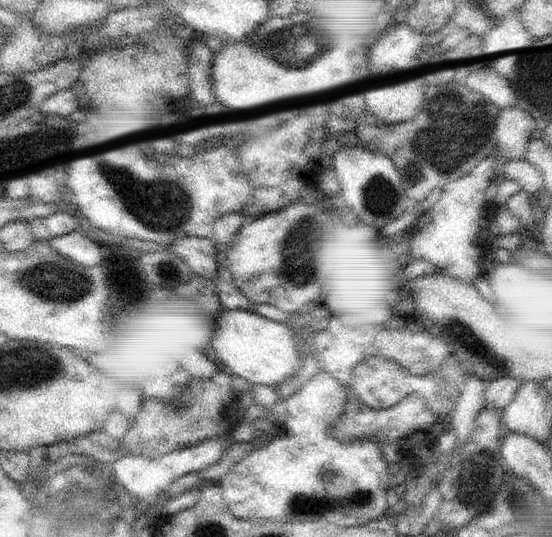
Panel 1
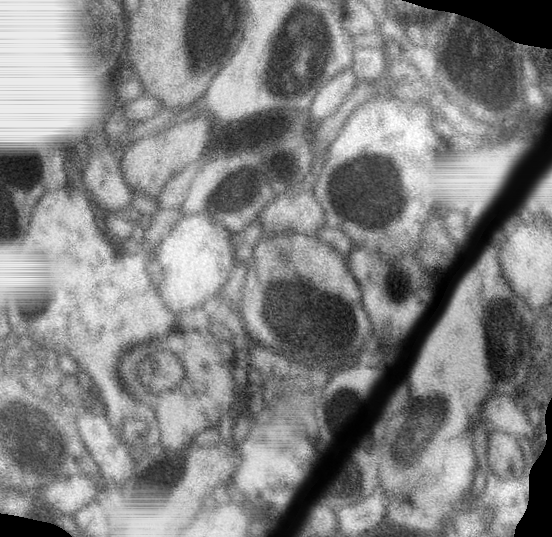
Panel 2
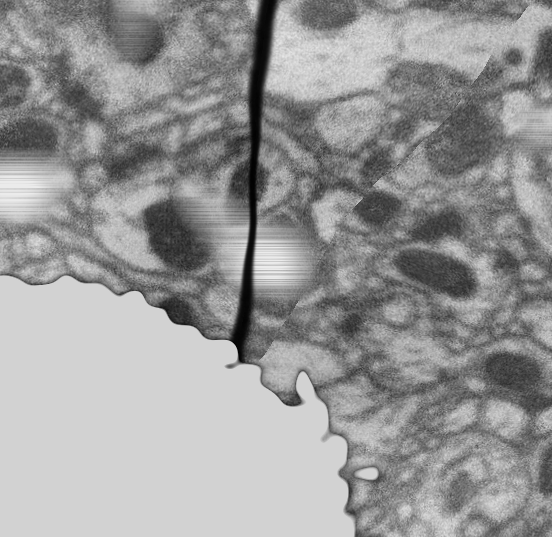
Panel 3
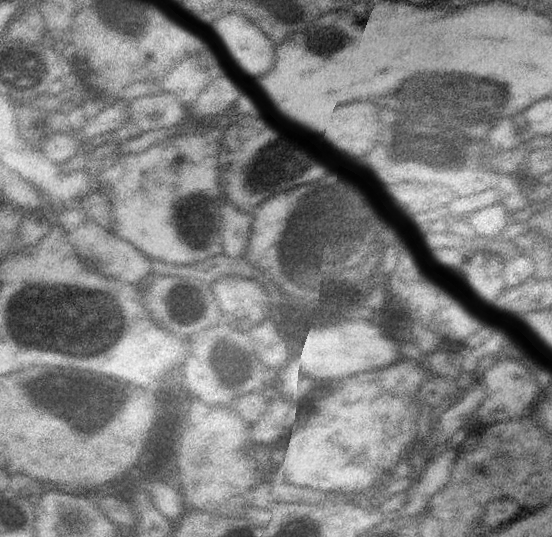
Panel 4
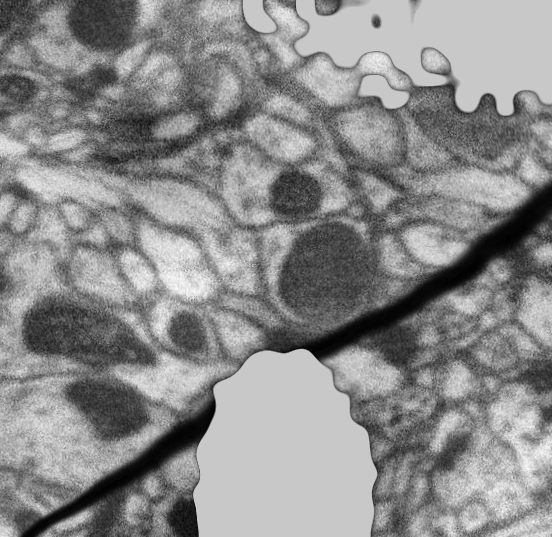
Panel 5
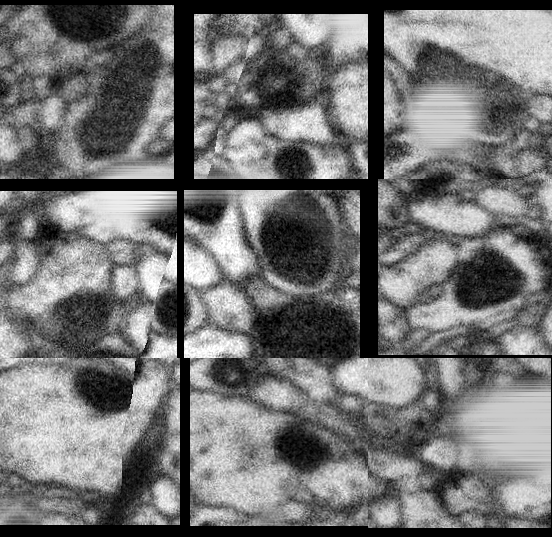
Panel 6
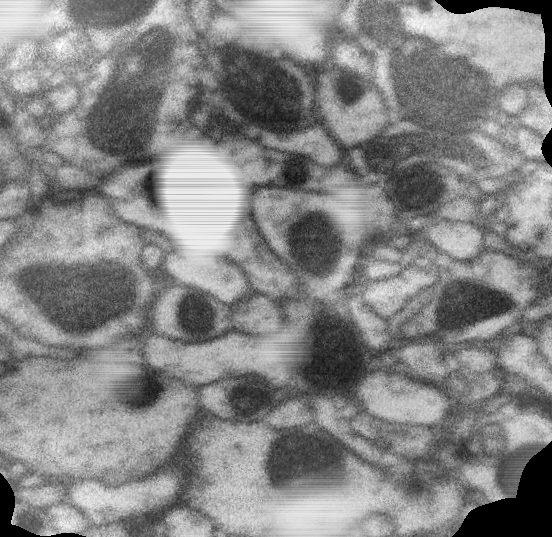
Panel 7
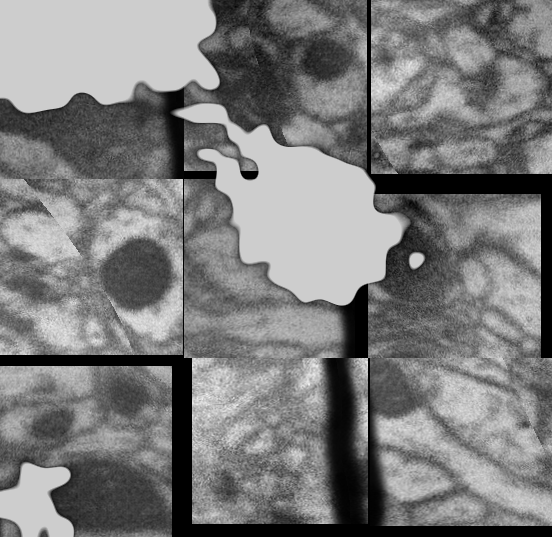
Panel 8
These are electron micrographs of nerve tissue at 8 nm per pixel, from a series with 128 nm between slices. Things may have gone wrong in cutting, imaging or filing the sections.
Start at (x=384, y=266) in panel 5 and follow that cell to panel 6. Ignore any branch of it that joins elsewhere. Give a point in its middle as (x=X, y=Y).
(x=384, y=203)

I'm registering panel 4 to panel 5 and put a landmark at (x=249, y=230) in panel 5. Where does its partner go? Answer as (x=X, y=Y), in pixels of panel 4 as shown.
(x=247, y=199)

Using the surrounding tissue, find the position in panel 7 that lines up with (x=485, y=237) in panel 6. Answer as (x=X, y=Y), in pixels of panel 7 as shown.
(x=461, y=249)

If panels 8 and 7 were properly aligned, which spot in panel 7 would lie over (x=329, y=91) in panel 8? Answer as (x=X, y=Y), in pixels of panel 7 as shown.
(x=354, y=120)

